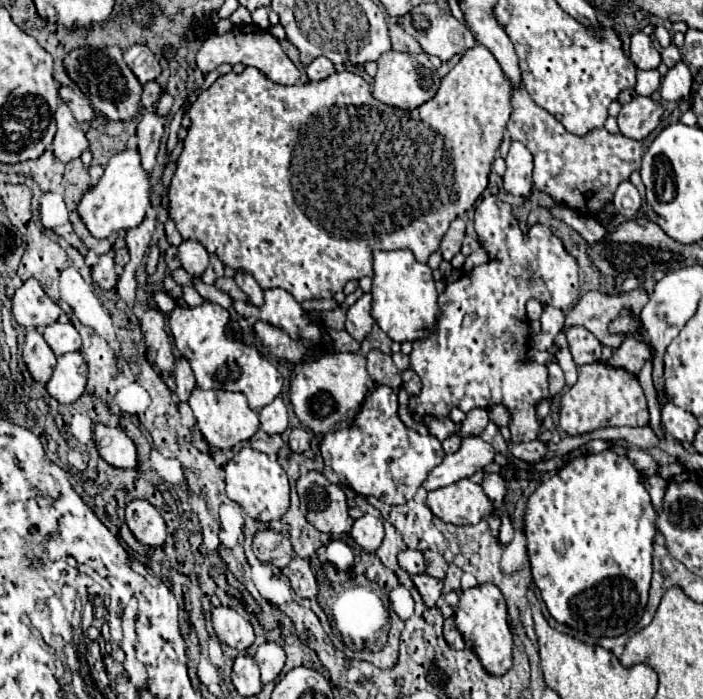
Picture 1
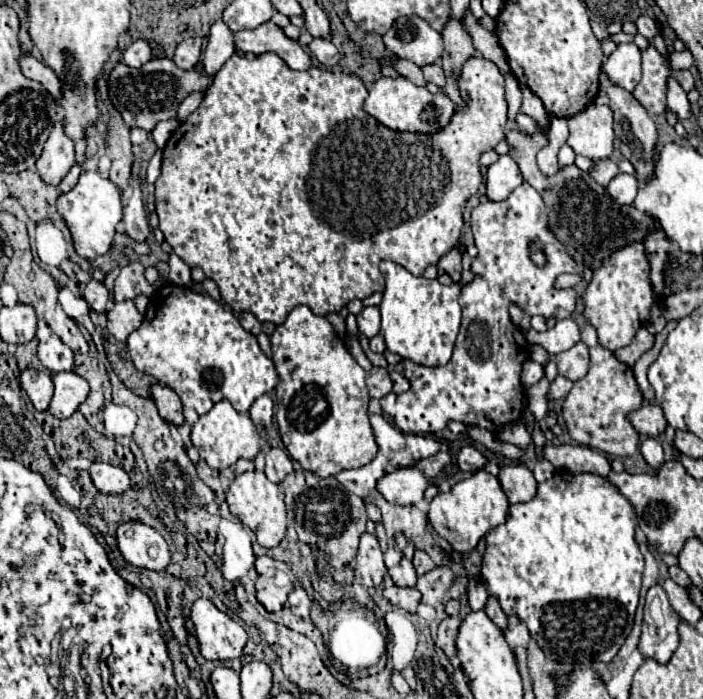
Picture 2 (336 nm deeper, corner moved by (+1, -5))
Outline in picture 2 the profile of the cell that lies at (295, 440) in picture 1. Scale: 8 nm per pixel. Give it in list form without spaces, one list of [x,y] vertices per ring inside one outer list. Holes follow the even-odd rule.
[[[270,449],[266,453],[266,477],[272,483],[280,483],[288,473],[292,473],[292,459],[284,449]]]

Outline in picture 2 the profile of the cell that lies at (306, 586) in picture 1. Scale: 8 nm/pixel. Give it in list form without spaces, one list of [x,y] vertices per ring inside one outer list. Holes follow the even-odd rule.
[[[296,585],[296,587],[292,589],[292,593],[288,595],[288,603],[290,603],[290,609],[292,609],[294,615],[298,615],[298,617],[302,617],[302,619],[308,619],[312,601],[310,601],[310,597],[306,595],[304,587]]]

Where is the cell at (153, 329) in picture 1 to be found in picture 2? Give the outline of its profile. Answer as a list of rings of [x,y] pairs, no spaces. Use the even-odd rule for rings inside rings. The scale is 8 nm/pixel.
[[[156,383],[156,385],[152,385],[152,399],[158,407],[160,417],[164,417],[168,423],[176,423],[176,425],[184,423],[182,401],[174,389],[170,389],[168,385]]]

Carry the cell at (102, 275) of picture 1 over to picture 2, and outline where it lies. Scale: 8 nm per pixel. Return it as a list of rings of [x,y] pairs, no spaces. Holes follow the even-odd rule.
[[[90,279],[90,281],[88,281],[82,297],[84,297],[86,303],[90,305],[90,309],[94,309],[94,311],[98,311],[98,313],[102,313],[102,311],[108,309],[110,293],[108,293],[108,289],[104,287],[104,283],[100,283],[100,281],[96,281],[96,279]]]

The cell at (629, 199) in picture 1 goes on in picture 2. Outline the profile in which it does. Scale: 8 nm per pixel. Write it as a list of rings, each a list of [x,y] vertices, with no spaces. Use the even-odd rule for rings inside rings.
[[[620,173],[608,183],[608,193],[614,201],[620,201],[620,205],[632,205],[638,193],[638,181],[634,175]]]

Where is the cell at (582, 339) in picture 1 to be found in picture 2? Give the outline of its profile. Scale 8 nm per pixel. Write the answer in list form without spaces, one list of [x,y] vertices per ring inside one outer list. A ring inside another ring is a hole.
[[[580,341],[572,349],[568,349],[564,353],[558,353],[554,357],[554,361],[556,361],[558,373],[562,377],[568,377],[570,381],[578,381],[580,377],[584,377],[588,373],[588,361],[590,361],[588,345]]]

